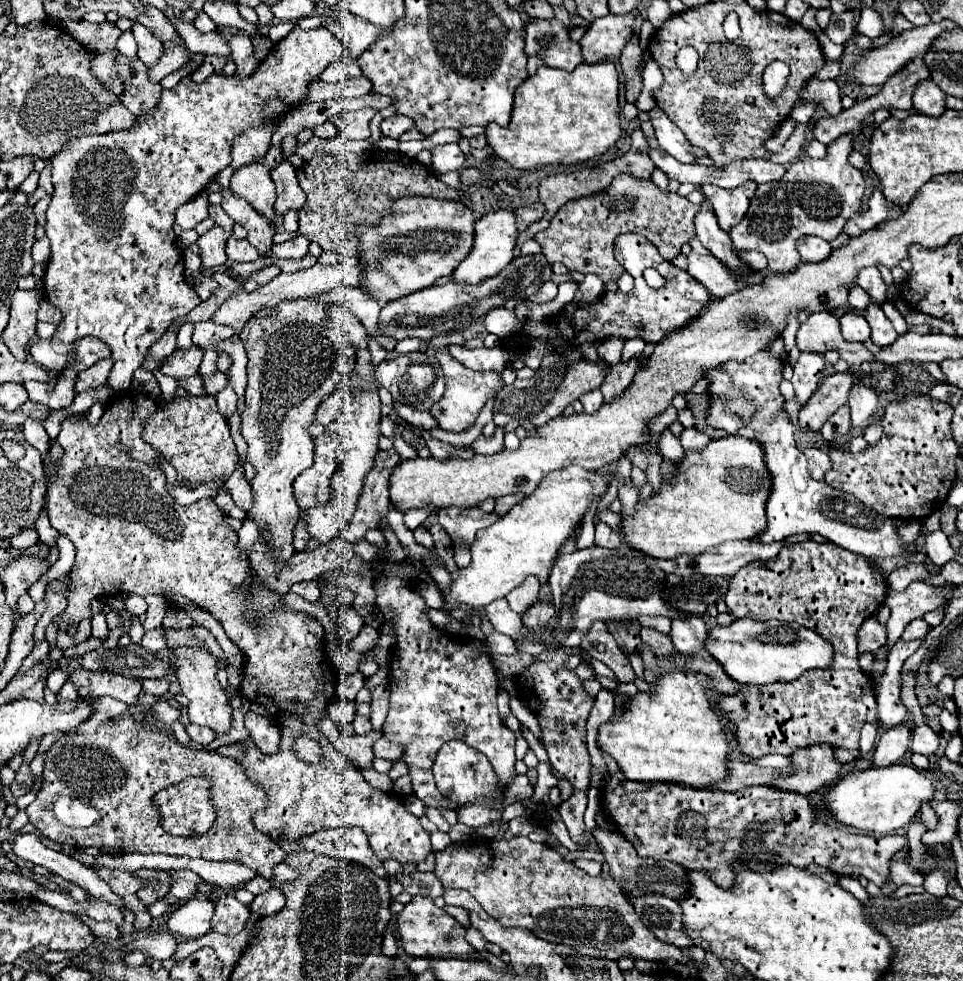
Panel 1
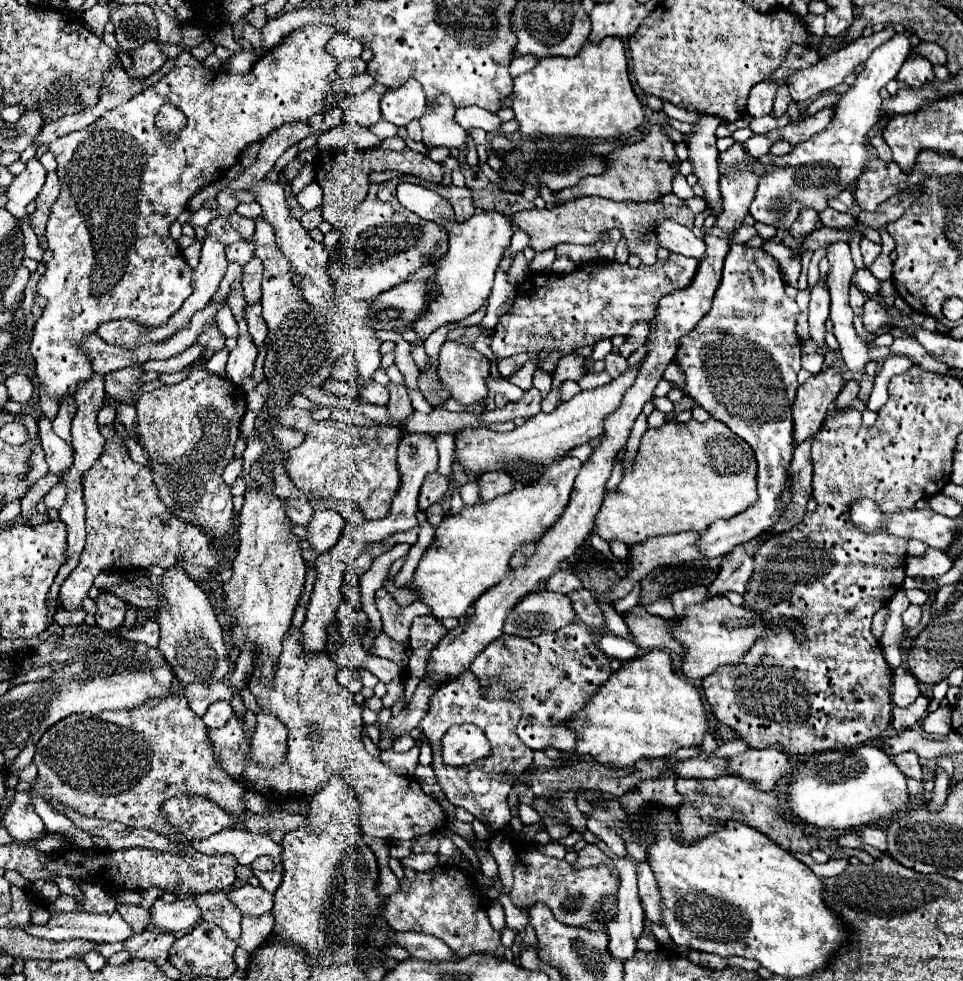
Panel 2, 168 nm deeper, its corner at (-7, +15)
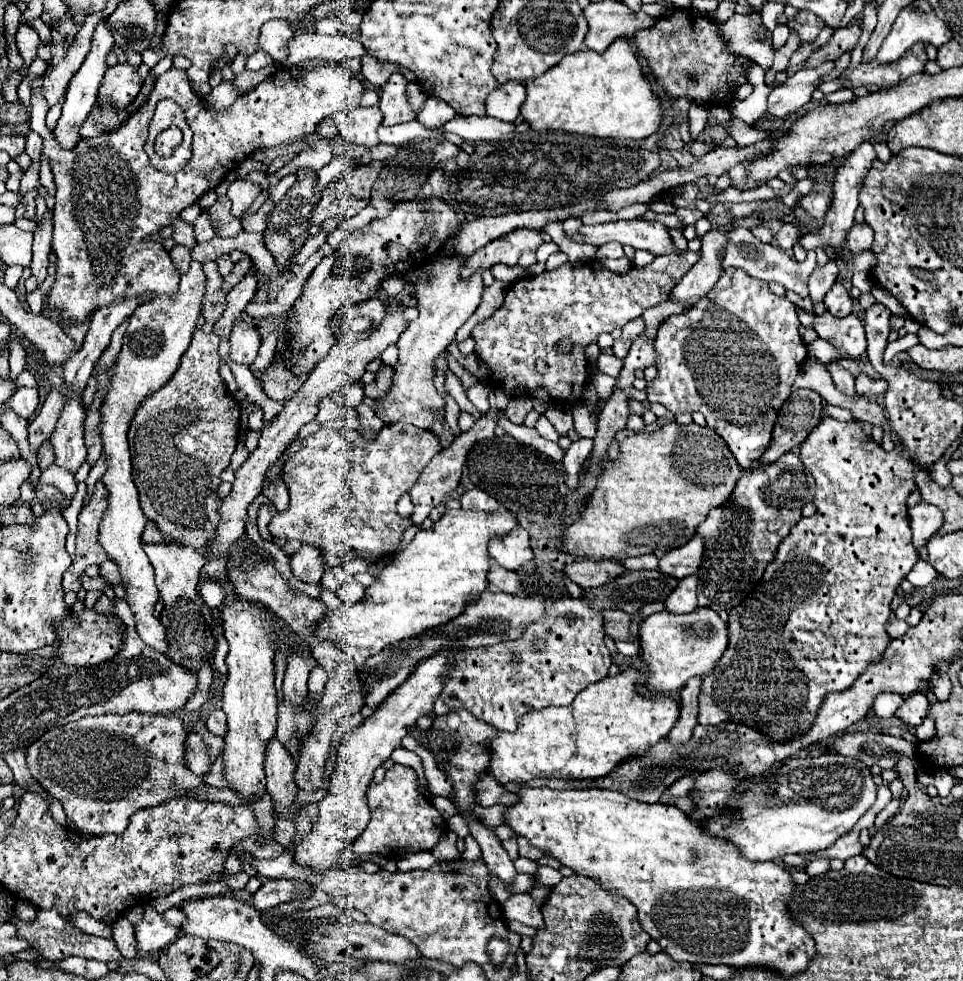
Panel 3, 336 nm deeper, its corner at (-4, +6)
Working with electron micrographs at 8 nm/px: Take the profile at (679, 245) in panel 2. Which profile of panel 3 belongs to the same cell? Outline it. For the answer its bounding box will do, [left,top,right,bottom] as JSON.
[569,221,675,255]

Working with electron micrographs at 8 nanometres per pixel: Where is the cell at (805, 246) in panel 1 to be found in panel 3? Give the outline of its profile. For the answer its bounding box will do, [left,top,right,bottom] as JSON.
[775,221,801,251]

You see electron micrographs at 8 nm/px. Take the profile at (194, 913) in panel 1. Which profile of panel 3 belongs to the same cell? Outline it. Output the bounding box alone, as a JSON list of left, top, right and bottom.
[135,905,179,953]

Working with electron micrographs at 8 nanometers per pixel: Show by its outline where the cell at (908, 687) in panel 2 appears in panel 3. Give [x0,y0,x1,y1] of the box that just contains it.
[871,693,903,719]

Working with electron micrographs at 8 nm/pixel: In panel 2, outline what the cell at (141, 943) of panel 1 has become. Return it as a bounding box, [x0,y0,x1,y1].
[28,914,134,942]

